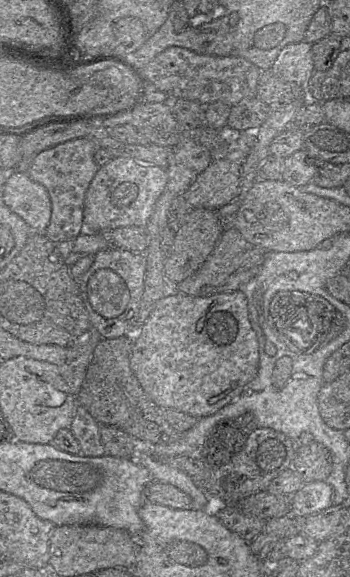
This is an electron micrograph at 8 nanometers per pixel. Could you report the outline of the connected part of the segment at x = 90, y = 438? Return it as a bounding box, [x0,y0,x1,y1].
[69,406,105,457]

